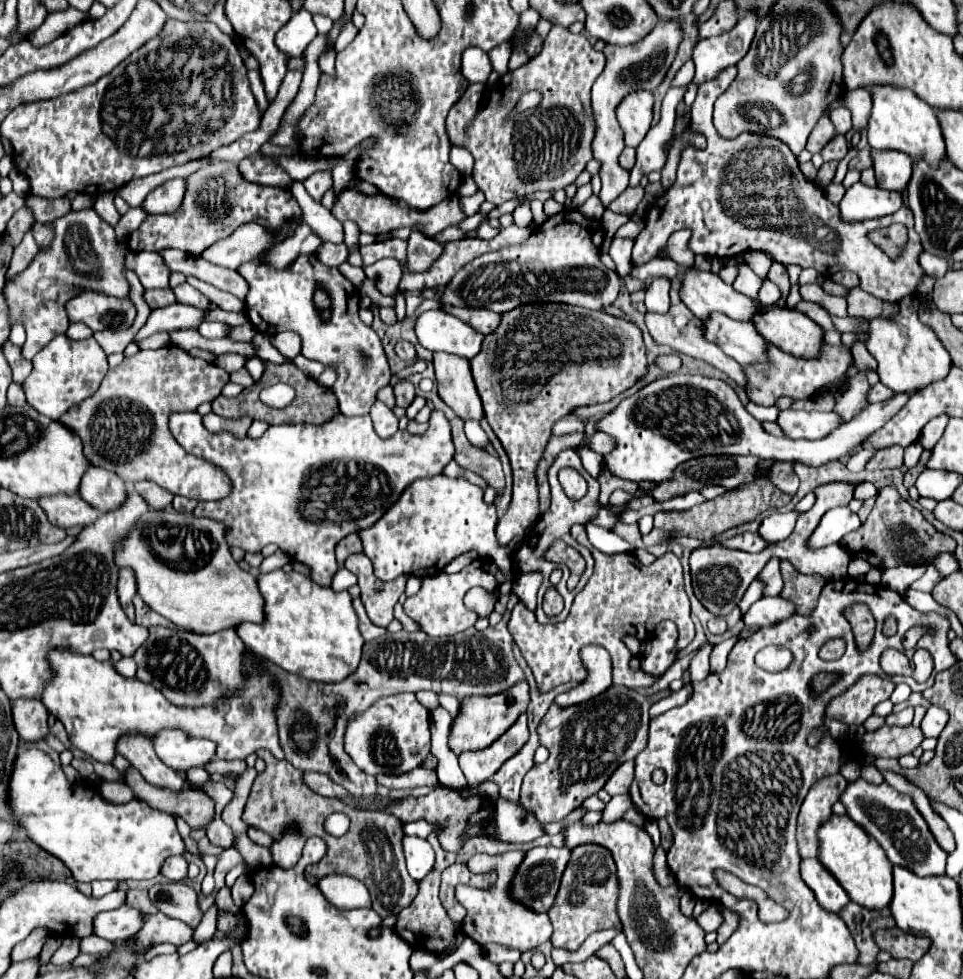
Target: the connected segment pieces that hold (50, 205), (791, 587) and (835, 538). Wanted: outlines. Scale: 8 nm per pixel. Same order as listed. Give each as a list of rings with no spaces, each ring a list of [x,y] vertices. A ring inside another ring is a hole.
[[[27,195],[25,205],[33,211],[37,223],[49,223],[71,211],[71,201],[67,197],[49,199],[49,197],[41,197],[41,195]]]
[[[787,559],[781,561],[781,575],[785,581],[781,595],[787,599],[793,599],[797,603],[797,613],[813,611],[813,607],[817,605],[817,599],[821,595],[821,589],[825,585],[825,579],[821,575],[799,573]]]
[[[849,507],[831,509],[817,529],[811,535],[811,547],[825,547],[831,543],[839,543],[847,533],[855,531],[861,525],[859,515],[853,513]]]

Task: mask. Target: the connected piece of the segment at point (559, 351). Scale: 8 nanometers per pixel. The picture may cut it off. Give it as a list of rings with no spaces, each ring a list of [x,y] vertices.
[[[527,303],[501,313],[497,331],[485,335],[481,351],[469,359],[471,373],[483,401],[485,419],[501,439],[513,467],[513,499],[509,511],[495,527],[497,543],[507,545],[513,537],[523,537],[531,531],[539,515],[537,501],[537,465],[543,457],[551,427],[563,415],[583,405],[597,405],[611,401],[629,389],[639,375],[645,373],[645,343],[643,333],[635,323],[609,315],[605,311],[591,311],[567,303]]]

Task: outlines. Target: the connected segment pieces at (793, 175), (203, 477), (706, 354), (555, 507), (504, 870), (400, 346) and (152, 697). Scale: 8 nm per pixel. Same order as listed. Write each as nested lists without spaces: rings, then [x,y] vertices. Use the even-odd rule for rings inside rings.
[[[733,65],[721,71],[721,75],[713,83],[705,83],[705,87],[699,87],[693,103],[691,127],[707,137],[707,147],[703,151],[693,147],[683,149],[675,183],[665,191],[665,195],[653,201],[651,209],[645,215],[645,229],[637,235],[633,245],[633,255],[631,255],[633,265],[639,267],[649,259],[655,259],[667,247],[667,239],[673,235],[673,231],[689,229],[691,231],[689,249],[693,253],[725,259],[725,257],[737,257],[743,251],[769,251],[775,257],[775,261],[783,265],[793,263],[801,267],[813,267],[825,277],[831,277],[837,271],[853,271],[861,279],[861,289],[883,301],[901,301],[903,297],[919,295],[917,289],[921,279],[925,277],[925,271],[919,265],[919,255],[923,253],[923,245],[919,241],[919,235],[913,231],[913,213],[909,207],[901,207],[897,213],[885,215],[881,219],[867,219],[861,223],[841,223],[841,219],[837,219],[837,205],[833,205],[825,197],[821,187],[815,187],[815,183],[807,181],[801,175],[797,159],[793,157],[789,147],[785,147],[785,143],[755,133],[741,133],[737,139],[723,139],[717,133],[717,129],[711,123],[713,103],[731,85],[735,75],[737,75],[737,67]],[[891,223],[903,223],[909,229],[909,243],[897,261],[891,261],[881,251],[881,247],[877,247],[869,239],[869,233],[873,229],[889,227]]]
[[[167,345],[155,351],[139,351],[133,357],[125,357],[125,361],[111,369],[97,393],[79,405],[71,407],[59,421],[65,423],[69,429],[73,429],[81,441],[83,441],[83,453],[85,457],[95,465],[103,467],[107,471],[117,473],[125,483],[135,481],[153,481],[161,485],[163,489],[171,491],[173,495],[183,495],[189,499],[221,499],[229,493],[229,479],[225,479],[225,473],[213,467],[211,463],[205,463],[203,459],[189,455],[171,435],[169,431],[169,417],[171,413],[187,413],[195,411],[201,403],[213,401],[221,389],[229,383],[229,373],[223,369],[217,369],[213,363],[207,363],[203,359],[191,357],[187,351]],[[95,419],[95,449],[91,443],[91,423]]]
[[[681,269],[677,276],[671,279],[671,305],[669,309],[669,315],[645,315],[645,323],[647,323],[647,329],[649,329],[649,333],[651,333],[651,337],[657,341],[657,343],[661,343],[661,345],[667,345],[667,347],[671,347],[671,349],[675,349],[677,353],[683,353],[683,355],[689,355],[689,357],[695,357],[695,359],[701,359],[701,361],[705,361],[705,363],[709,363],[709,365],[713,365],[713,367],[717,367],[719,371],[723,371],[723,373],[727,373],[739,387],[743,387],[743,389],[747,389],[747,385],[749,385],[749,381],[747,381],[747,375],[745,375],[745,371],[743,371],[743,367],[737,363],[737,361],[733,361],[733,359],[729,359],[715,343],[711,343],[711,341],[707,341],[705,339],[705,325],[703,325],[703,321],[701,319],[697,319],[685,305],[683,305],[681,299],[679,299],[679,289],[682,282],[684,270]]]
[[[565,449],[565,451],[561,451],[559,455],[557,455],[557,459],[555,459],[555,463],[551,465],[551,469],[549,469],[549,485],[551,485],[551,507],[547,509],[547,513],[543,513],[541,515],[541,519],[535,523],[535,527],[533,527],[533,533],[529,533],[525,539],[523,539],[523,543],[521,543],[521,549],[519,551],[515,551],[513,553],[513,573],[515,575],[519,575],[519,573],[527,573],[527,571],[533,571],[533,569],[539,569],[541,567],[541,571],[543,571],[543,575],[545,575],[545,581],[543,581],[543,585],[541,585],[541,589],[539,589],[539,595],[537,595],[537,609],[535,609],[535,615],[537,615],[537,621],[539,623],[549,623],[549,621],[563,621],[565,617],[569,615],[571,605],[573,603],[575,593],[569,592],[567,589],[567,579],[569,577],[569,571],[567,571],[567,567],[563,569],[561,565],[545,561],[545,551],[555,543],[555,541],[565,541],[567,545],[571,545],[571,547],[575,547],[579,553],[584,557],[586,561],[586,569],[585,573],[583,573],[583,577],[581,577],[581,581],[579,581],[579,587],[577,589],[583,589],[585,584],[587,583],[587,579],[591,577],[594,570],[594,559],[586,547],[580,545],[569,535],[569,529],[571,529],[571,525],[573,523],[587,523],[587,521],[591,521],[591,517],[595,515],[595,511],[597,511],[597,495],[599,495],[599,481],[595,479],[595,477],[591,477],[589,475],[589,471],[581,465],[581,457],[579,457],[579,453],[577,453],[577,449]],[[561,467],[575,467],[585,479],[587,479],[587,483],[589,483],[589,489],[587,489],[587,495],[583,497],[583,499],[569,499],[567,495],[565,495],[565,491],[563,491],[563,487],[561,487],[561,483],[559,483],[559,479],[557,479],[557,471],[561,469]],[[556,568],[562,569],[562,579],[560,583],[556,586],[561,595],[563,595],[563,599],[565,599],[565,609],[563,609],[563,613],[559,613],[555,619],[549,619],[543,611],[541,611],[541,599],[543,599],[543,595],[545,595],[545,591],[551,587],[551,583],[549,581],[549,577],[551,572]]]
[[[507,851],[501,855],[477,853],[467,861],[467,867],[473,873],[497,871],[497,883],[489,891],[481,891],[481,889],[473,889],[473,887],[457,889],[457,899],[467,909],[467,915],[463,919],[463,931],[465,931],[465,935],[473,937],[473,941],[477,941],[481,947],[487,943],[497,943],[497,945],[505,945],[511,949],[519,949],[523,953],[523,951],[535,949],[537,945],[549,941],[549,937],[551,937],[551,921],[549,921],[547,913],[531,911],[521,901],[513,899],[513,893],[511,893],[513,877],[523,859],[525,859],[523,851]]]
[[[399,341],[399,343],[395,345],[395,353],[397,353],[399,359],[403,359],[403,361],[413,361],[413,359],[417,359],[415,345],[409,343],[409,341]]]
[[[245,649],[249,667],[245,671],[241,693],[225,693],[213,707],[185,709],[173,705],[153,685],[139,679],[125,679],[113,669],[111,661],[95,661],[91,655],[81,653],[51,653],[51,667],[57,677],[43,691],[43,705],[53,713],[67,729],[73,747],[81,749],[93,761],[113,763],[115,745],[125,735],[155,737],[163,729],[181,729],[191,737],[211,739],[221,747],[221,759],[245,759],[257,749],[269,749],[277,759],[283,759],[277,731],[277,707],[281,703],[281,687],[273,681],[273,675],[263,665],[263,659],[251,649]]]

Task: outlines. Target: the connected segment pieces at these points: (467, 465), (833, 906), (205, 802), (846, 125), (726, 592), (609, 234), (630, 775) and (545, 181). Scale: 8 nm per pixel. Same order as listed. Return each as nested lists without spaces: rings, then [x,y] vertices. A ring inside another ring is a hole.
[[[459,417],[451,419],[451,433],[453,433],[453,443],[455,443],[455,461],[457,465],[461,465],[467,471],[477,473],[479,477],[483,477],[489,487],[493,487],[497,491],[497,497],[503,493],[505,489],[505,475],[501,469],[501,461],[487,453],[485,449],[475,447],[463,431],[463,421]]]
[[[803,859],[801,877],[813,889],[819,905],[827,911],[839,913],[851,901],[845,889],[839,887],[839,881],[829,871],[825,871],[819,859]]]
[[[129,769],[125,775],[127,785],[133,789],[135,797],[149,803],[153,809],[161,809],[175,817],[185,819],[191,829],[207,829],[213,821],[215,801],[205,791],[161,791],[141,777],[137,769]]]
[[[835,107],[829,113],[829,119],[833,121],[837,133],[847,133],[851,129],[851,113],[845,107]]]
[[[769,545],[761,553],[745,553],[739,549],[727,549],[727,547],[705,547],[705,549],[695,549],[689,557],[691,563],[691,579],[693,579],[693,589],[697,599],[713,613],[713,615],[729,615],[741,601],[743,593],[751,585],[751,581],[761,573],[765,563],[769,561],[775,551],[781,551],[781,545]]]
[[[605,211],[603,215],[603,229],[605,229],[605,237],[613,239],[615,231],[629,221],[629,215],[621,215],[621,213],[613,213],[613,211]]]
[[[627,761],[615,770],[615,773],[611,775],[611,779],[607,781],[607,785],[603,787],[607,793],[615,795],[615,793],[627,793],[629,791],[629,785],[631,785],[634,779],[634,761]]]
[[[555,25],[547,35],[541,53],[519,69],[509,71],[509,75],[503,77],[503,85],[491,91],[487,105],[473,119],[469,131],[461,133],[461,137],[451,137],[453,143],[471,151],[475,159],[473,177],[487,201],[501,205],[511,197],[531,191],[565,189],[577,179],[593,159],[591,139],[595,125],[589,91],[603,67],[605,55],[593,49],[587,35],[575,35],[569,29]],[[527,91],[541,91],[541,103],[513,115],[511,111],[519,97]]]

